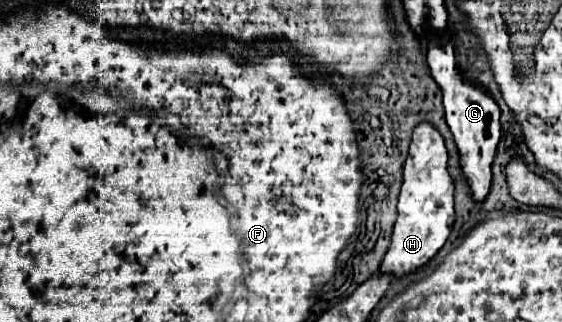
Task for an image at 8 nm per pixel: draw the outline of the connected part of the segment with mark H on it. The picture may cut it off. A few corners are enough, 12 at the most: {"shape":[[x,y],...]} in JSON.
{"shape":[[418,123],[382,273],[428,263],[454,223],[434,125]]}

